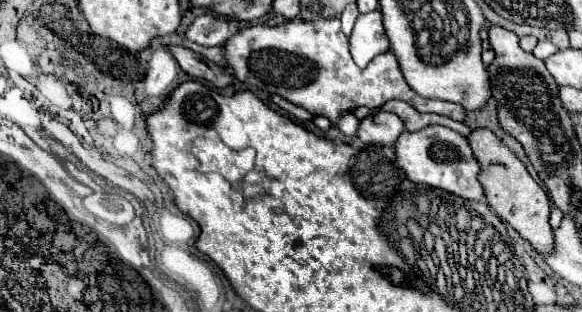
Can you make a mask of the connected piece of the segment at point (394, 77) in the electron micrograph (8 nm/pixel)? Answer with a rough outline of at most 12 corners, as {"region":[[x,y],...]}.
{"region":[[338,18],[248,26],[224,44],[240,82],[314,116],[420,98],[392,52],[358,68]]}

